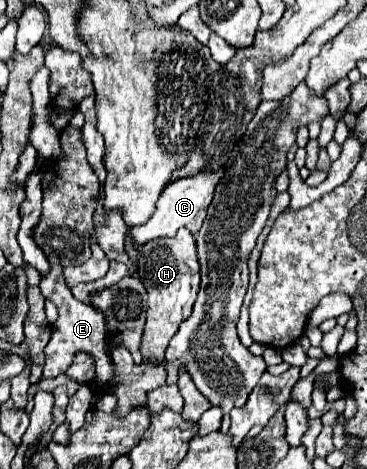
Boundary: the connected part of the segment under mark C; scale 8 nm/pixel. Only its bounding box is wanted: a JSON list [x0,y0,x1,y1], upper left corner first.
[129,170,221,246]

